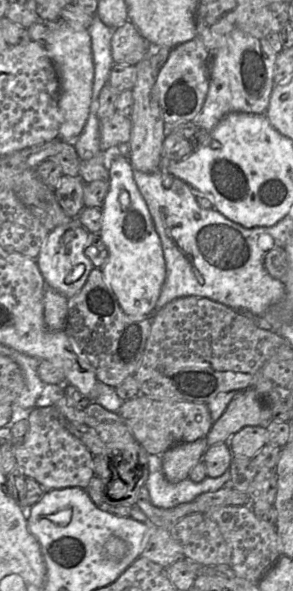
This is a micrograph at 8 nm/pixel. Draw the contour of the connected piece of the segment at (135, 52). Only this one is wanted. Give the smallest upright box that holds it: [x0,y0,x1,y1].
[111,21,150,65]

